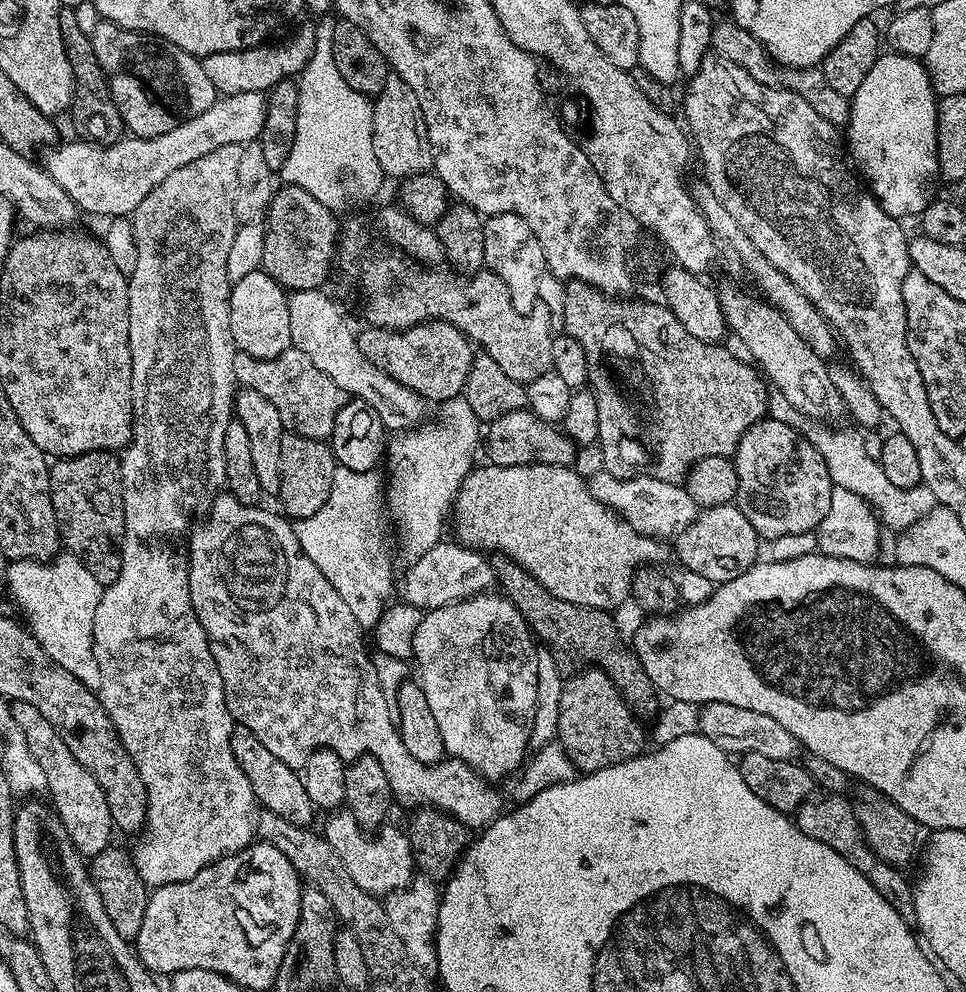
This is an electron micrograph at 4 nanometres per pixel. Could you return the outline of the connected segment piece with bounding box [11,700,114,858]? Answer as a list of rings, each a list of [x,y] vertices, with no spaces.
[[[21,700],[11,701],[14,722],[22,728],[22,734],[26,736],[26,743],[30,746],[30,754],[34,754],[34,762],[42,766],[46,774],[47,795],[52,796],[52,804],[56,807],[55,819],[64,828],[64,834],[73,848],[80,853],[81,857],[91,858],[106,850],[113,843],[112,832],[114,823],[110,814],[110,806],[106,802],[106,794],[94,774],[70,754],[66,742],[62,742],[60,735],[42,718],[42,713],[30,702]]]

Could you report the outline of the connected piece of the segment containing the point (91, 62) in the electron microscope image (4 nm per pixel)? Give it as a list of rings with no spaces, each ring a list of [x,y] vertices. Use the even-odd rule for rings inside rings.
[[[64,10],[60,14],[60,25],[62,26],[62,38],[66,46],[66,54],[70,58],[70,66],[74,74],[76,89],[72,95],[72,107],[70,117],[72,124],[81,141],[107,146],[125,135],[124,120],[120,116],[118,106],[112,97],[112,91],[108,89],[108,79],[100,68],[98,58],[94,54],[91,36],[82,34],[78,21],[74,19],[74,11]]]

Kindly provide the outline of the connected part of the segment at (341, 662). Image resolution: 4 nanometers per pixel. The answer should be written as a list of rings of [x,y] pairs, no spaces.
[[[230,494],[217,495],[211,501],[207,512],[208,520],[202,521],[196,529],[193,527],[191,529],[192,537],[188,540],[188,560],[186,559],[188,589],[190,590],[190,602],[194,606],[194,614],[202,626],[208,639],[208,649],[211,650],[214,662],[218,666],[218,674],[222,678],[224,687],[224,697],[228,700],[228,709],[233,721],[244,724],[246,730],[251,730],[260,739],[262,746],[266,746],[266,750],[270,750],[270,754],[274,754],[274,758],[282,758],[282,762],[286,762],[286,766],[297,770],[303,769],[310,754],[320,748],[334,750],[334,754],[338,754],[345,762],[351,762],[360,756],[373,756],[378,762],[378,766],[382,766],[382,770],[386,770],[386,782],[390,782],[393,801],[399,807],[401,804],[402,807],[408,808],[407,810],[423,807],[437,808],[439,812],[444,812],[458,822],[469,826],[475,826],[475,824],[487,826],[501,815],[505,805],[503,806],[504,800],[500,797],[499,790],[496,789],[497,785],[485,780],[471,765],[454,759],[438,764],[423,764],[418,762],[418,758],[414,758],[414,754],[410,754],[410,750],[406,750],[400,737],[399,727],[394,723],[394,708],[390,703],[389,693],[388,696],[384,693],[384,688],[380,685],[380,676],[376,673],[376,664],[368,657],[368,652],[364,649],[365,629],[361,628],[359,622],[354,618],[350,606],[346,606],[342,594],[338,594],[338,590],[334,590],[334,586],[330,586],[326,574],[322,574],[322,570],[318,570],[318,566],[306,556],[296,537],[295,527],[279,511],[276,511],[277,513],[267,512],[264,506],[247,508],[245,504],[238,502],[238,498],[234,498]]]

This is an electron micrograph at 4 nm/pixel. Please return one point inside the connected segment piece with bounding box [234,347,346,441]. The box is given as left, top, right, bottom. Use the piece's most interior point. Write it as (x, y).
(308, 403)

